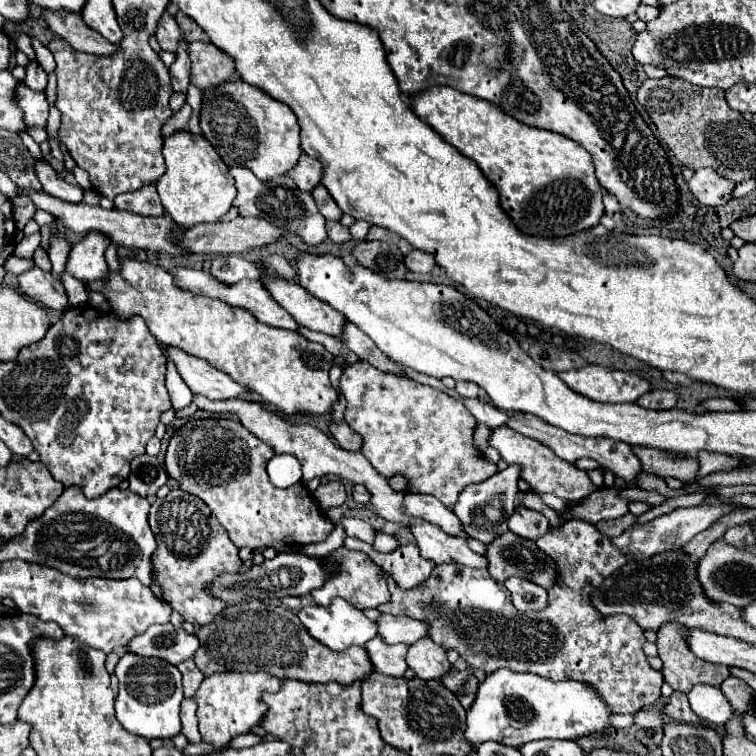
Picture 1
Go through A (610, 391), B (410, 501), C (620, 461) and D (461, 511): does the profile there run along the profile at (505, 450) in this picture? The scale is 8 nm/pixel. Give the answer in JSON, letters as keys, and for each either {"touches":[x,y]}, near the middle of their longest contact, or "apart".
{"A":"apart","B":"apart","C":{"touches":[539,442]},"D":{"touches":[518,468]}}

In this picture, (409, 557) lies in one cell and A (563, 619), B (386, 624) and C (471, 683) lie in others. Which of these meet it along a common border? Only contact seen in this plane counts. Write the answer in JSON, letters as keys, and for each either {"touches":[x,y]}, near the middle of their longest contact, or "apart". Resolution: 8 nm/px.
{"A":{"touches":[409,589]},"B":"apart","C":"apart"}

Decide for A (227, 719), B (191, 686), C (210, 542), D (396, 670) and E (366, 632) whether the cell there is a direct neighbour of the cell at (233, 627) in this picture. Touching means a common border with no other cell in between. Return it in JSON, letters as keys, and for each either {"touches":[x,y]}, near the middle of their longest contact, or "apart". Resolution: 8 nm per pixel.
{"A":{"touches":[247,670]},"B":{"touches":[197,667]},"C":{"touches":[214,618]},"D":{"touches":[369,658]},"E":{"touches":[321,642]}}

